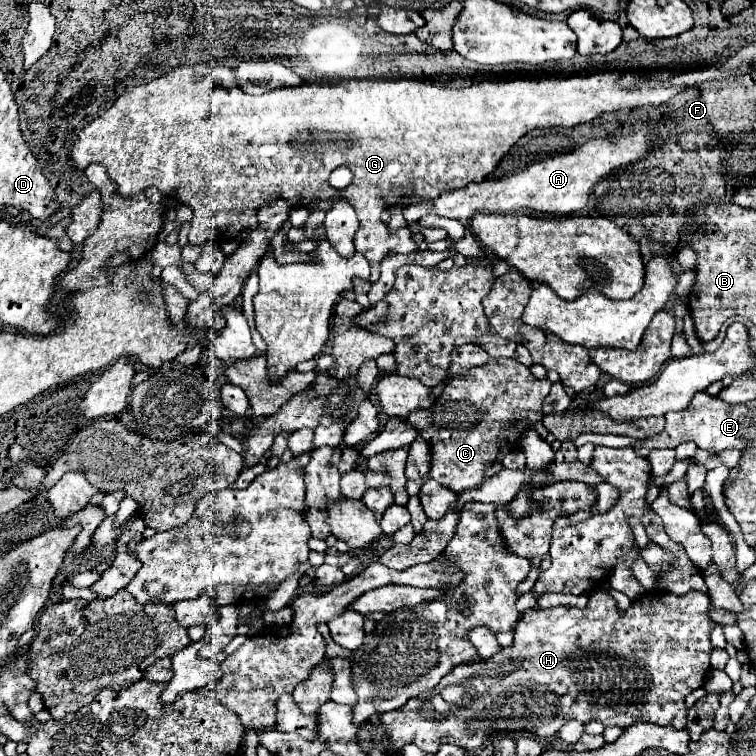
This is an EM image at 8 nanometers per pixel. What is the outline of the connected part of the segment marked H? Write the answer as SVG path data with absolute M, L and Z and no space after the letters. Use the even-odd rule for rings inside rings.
M599 589L589 597L587 607L583 609L565 605L551 609L527 609L513 631L515 639L511 647L501 649L487 661L453 667L453 671L449 671L435 689L381 715L381 729L373 723L359 727L361 747L367 755L373 745L387 751L401 749L407 743L415 743L425 753L437 753L443 743L453 743L463 749L479 749L489 735L501 731L529 731L537 737L553 737L569 719L577 719L581 723L597 719L605 727L623 729L635 721L685 727L685 697L703 687L705 675L711 669L711 629L715 623L709 617L709 603L709 597L701 591L689 591L685 595L657 591L641 595L629 605L629 609L619 611L617 601L607 595L605 589ZM503 651L507 659L501 663ZM383 731L387 731L391 739L383 739Z

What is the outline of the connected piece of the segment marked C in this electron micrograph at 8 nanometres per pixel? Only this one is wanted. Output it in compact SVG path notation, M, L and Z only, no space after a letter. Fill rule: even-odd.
M489 359L485 365L467 371L467 375L453 377L433 407L407 417L431 445L431 479L457 493L477 489L503 469L503 457L517 449L527 429L533 427L545 439L549 431L541 423L541 403L549 395L551 385L549 379L535 379L529 367L517 359Z

